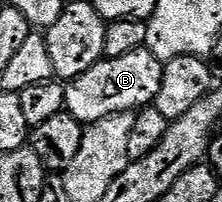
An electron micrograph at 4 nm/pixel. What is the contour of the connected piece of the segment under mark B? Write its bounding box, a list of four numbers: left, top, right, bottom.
[65,47,164,125]

